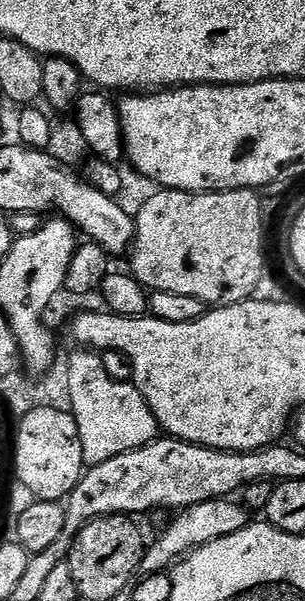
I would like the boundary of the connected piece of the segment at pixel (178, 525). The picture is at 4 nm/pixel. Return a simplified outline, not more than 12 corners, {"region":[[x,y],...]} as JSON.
{"region":[[235,499],[177,511],[144,549],[140,572],[168,572],[195,548],[238,534],[249,509]]}

